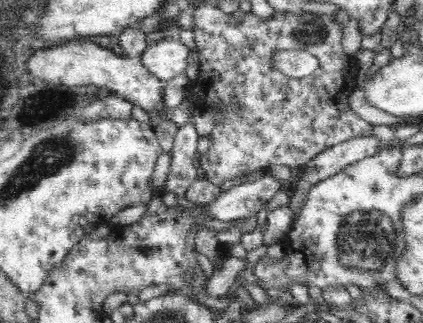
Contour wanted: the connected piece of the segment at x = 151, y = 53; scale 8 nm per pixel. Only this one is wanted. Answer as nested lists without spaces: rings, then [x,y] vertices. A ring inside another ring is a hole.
[[[174,35],[149,44],[142,52],[142,64],[161,81],[165,82],[184,73],[190,48]]]

